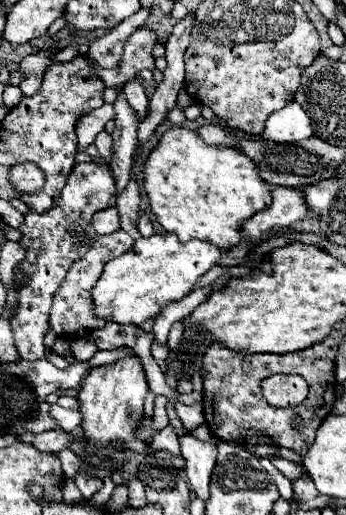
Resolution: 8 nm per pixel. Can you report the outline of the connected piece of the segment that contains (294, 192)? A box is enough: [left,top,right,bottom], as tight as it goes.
[243,187,307,241]

